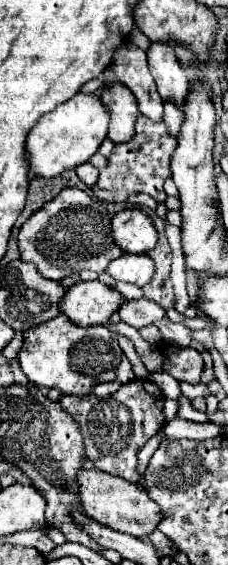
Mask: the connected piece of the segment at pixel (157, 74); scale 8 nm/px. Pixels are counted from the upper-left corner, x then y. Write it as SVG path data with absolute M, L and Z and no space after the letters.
M151 43L147 59L161 99L171 101L183 113L189 95L189 79L185 71L179 67L175 51L161 43Z

